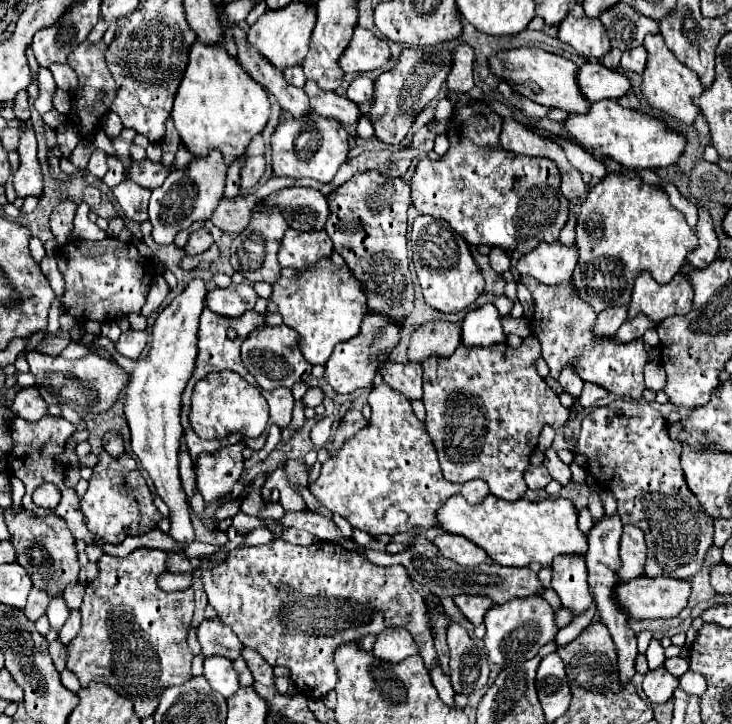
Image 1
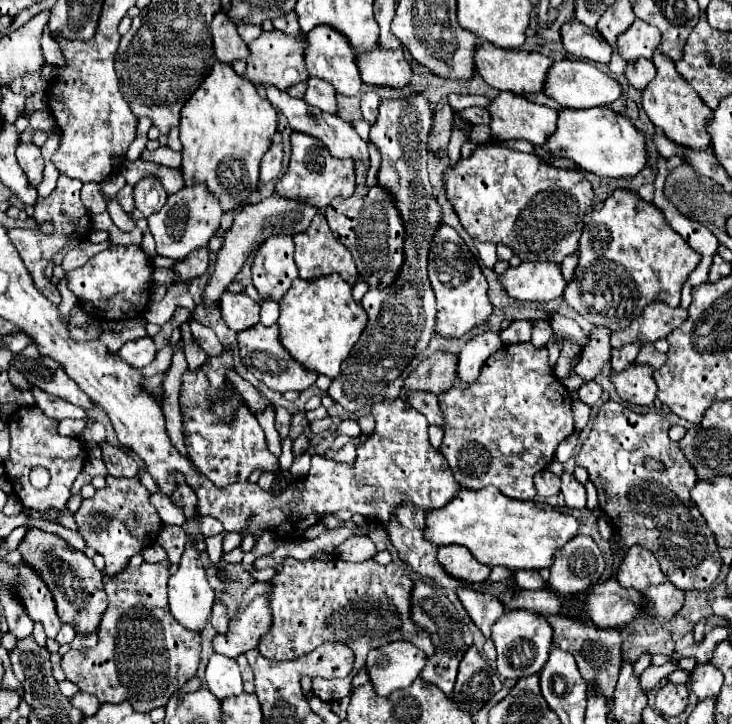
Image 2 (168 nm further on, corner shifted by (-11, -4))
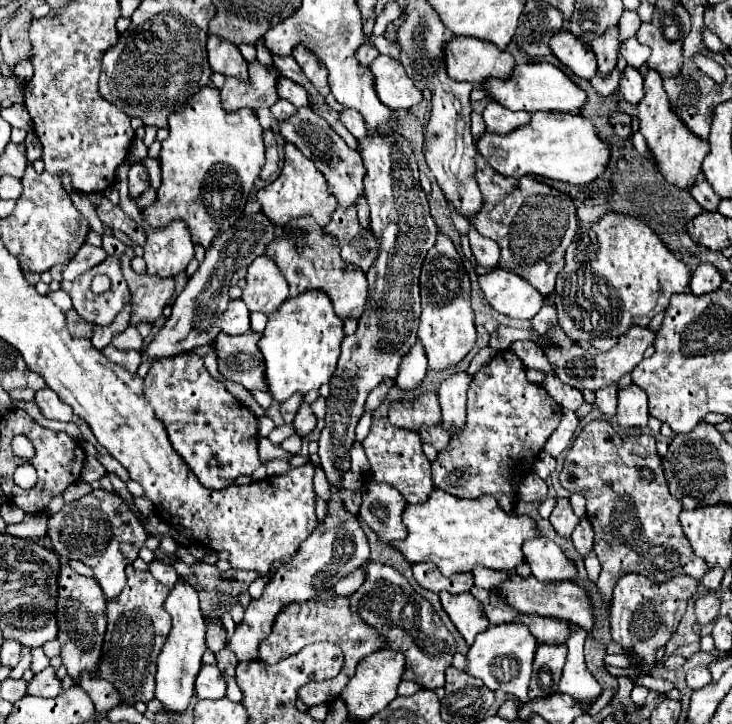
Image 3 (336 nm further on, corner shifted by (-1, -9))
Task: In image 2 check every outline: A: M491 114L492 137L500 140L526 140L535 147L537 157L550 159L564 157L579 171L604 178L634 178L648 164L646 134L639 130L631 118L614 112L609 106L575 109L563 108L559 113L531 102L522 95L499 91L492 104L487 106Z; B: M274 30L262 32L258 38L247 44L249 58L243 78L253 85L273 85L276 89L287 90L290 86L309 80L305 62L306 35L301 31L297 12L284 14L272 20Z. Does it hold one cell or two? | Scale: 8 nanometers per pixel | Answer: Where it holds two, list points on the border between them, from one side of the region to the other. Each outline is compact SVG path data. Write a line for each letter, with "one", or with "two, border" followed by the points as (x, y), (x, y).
A: two, border (559, 113), (556, 117), (555, 129), (540, 146), (535, 147)
B: two, border (274, 29), (281, 29), (291, 36), (297, 36), (300, 30)

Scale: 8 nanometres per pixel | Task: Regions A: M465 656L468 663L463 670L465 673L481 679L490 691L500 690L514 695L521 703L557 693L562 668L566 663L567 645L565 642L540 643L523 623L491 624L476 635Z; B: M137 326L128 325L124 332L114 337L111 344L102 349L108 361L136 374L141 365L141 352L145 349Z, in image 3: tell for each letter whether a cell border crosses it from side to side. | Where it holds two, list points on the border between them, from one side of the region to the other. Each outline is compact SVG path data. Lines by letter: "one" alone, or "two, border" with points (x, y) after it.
A: two, border (539, 642), (533, 653), (532, 673), (527, 686), (527, 694), (531, 698)
B: two, border (111, 344), (121, 349), (141, 351)

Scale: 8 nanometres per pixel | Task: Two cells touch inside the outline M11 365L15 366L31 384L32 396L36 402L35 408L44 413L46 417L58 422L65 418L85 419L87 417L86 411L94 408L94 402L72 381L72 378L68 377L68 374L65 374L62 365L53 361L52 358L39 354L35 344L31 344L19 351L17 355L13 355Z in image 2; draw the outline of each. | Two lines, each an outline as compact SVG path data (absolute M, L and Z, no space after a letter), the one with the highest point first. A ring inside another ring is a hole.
M35 344L13 355L11 365L25 376L31 386L67 400L85 411L94 408L94 402L72 381L72 378L68 377L68 374L65 374L62 365L39 354Z
M31 387L32 396L34 397L34 402L36 410L44 413L46 417L51 418L52 420L64 420L65 418L82 418L85 419L87 413L82 408L58 398L58 396L53 396L41 388Z

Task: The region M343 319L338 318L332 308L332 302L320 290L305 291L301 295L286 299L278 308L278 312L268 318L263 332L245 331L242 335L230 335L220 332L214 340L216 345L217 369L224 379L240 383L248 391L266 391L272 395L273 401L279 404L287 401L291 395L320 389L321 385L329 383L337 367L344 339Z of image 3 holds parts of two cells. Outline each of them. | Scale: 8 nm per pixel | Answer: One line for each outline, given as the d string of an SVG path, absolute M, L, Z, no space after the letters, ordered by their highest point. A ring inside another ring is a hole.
M305 291L286 299L278 312L268 318L257 344L264 358L265 391L272 395L273 401L282 404L295 393L304 396L329 383L344 336L343 319L334 313L332 302L322 291Z
M245 331L242 335L220 332L214 340L217 369L224 379L240 383L248 391L266 390L264 358L258 341L261 332Z

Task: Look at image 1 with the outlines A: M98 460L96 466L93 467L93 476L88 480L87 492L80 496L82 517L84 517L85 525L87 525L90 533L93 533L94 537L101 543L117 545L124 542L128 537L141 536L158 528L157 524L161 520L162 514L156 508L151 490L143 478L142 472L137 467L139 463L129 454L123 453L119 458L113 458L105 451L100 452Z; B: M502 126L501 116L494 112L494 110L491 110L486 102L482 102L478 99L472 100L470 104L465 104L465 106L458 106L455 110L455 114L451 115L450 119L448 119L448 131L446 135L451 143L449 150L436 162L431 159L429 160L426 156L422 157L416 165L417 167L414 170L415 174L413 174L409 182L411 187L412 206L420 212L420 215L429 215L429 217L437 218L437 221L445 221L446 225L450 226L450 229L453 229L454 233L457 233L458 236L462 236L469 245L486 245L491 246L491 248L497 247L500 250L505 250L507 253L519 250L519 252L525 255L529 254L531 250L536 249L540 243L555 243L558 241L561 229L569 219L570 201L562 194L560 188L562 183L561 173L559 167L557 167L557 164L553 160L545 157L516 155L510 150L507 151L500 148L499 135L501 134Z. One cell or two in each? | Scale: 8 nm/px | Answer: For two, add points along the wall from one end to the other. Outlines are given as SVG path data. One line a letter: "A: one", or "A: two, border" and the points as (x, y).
A: one
B: one

